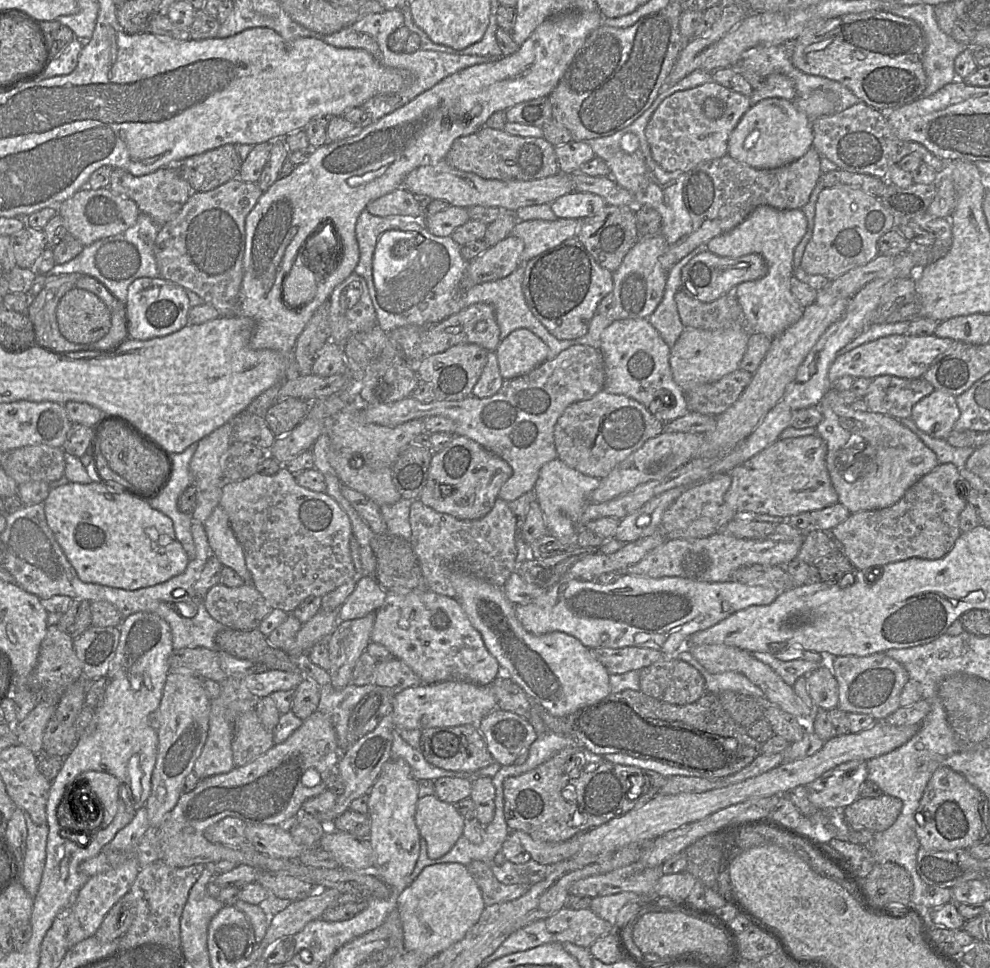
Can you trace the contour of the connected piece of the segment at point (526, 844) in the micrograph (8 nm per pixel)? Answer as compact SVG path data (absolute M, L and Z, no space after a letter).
M510 831L510 833L518 838L523 848L531 855L531 859L542 865L554 865L567 860L581 848L577 835L565 842L551 843L535 840L523 831Z

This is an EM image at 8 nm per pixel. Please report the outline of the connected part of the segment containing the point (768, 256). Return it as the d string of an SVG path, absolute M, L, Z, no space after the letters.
M764 205L754 209L738 226L706 244L706 250L717 256L738 258L758 254L765 259L767 274L760 279L740 283L733 291L750 332L762 333L773 339L801 318L804 307L791 293L790 278L793 275L794 250L806 230L807 218L802 209L778 210Z

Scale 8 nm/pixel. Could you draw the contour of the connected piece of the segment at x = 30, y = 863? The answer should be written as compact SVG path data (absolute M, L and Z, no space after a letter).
M24 811L27 827L27 838L20 861L20 882L31 897L35 897L42 878L46 861L46 844L49 834L47 824L37 825Z

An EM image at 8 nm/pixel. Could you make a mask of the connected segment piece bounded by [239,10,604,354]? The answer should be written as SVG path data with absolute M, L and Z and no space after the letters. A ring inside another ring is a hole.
M599 10L569 11L550 17L512 55L468 67L443 79L406 105L364 127L358 135L312 149L304 163L288 176L278 178L260 196L245 220L239 314L256 323L250 346L255 350L293 354L298 336L315 311L358 263L355 226L362 210L371 201L403 187L406 176L414 169L445 159L457 138L484 127L493 113L549 96L586 38L603 25L603 20ZM324 224L334 228L336 243L326 259L309 260L305 243ZM296 260L314 269L316 293L304 306L290 308L282 299L282 283Z

